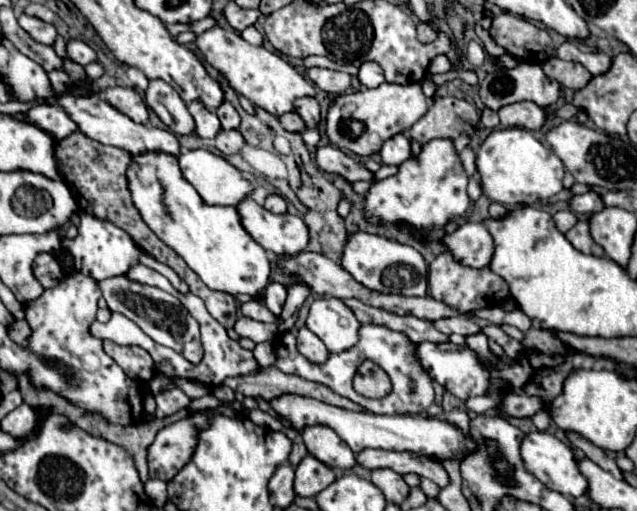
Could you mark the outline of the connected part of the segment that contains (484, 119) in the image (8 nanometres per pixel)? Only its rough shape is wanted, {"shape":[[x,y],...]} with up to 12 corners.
{"shape":[[493,109],[481,111],[481,123],[487,129],[499,127],[499,117]]}

